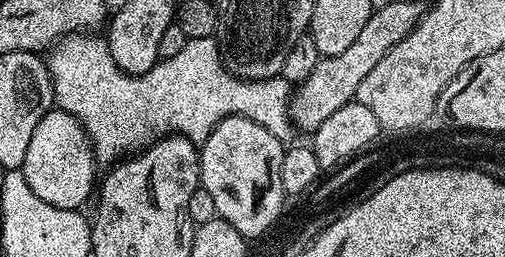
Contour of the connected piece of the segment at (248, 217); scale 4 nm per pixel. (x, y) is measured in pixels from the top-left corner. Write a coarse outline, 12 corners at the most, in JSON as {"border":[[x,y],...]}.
{"border":[[225,117],[200,142],[200,188],[245,238],[287,204],[282,138]]}

